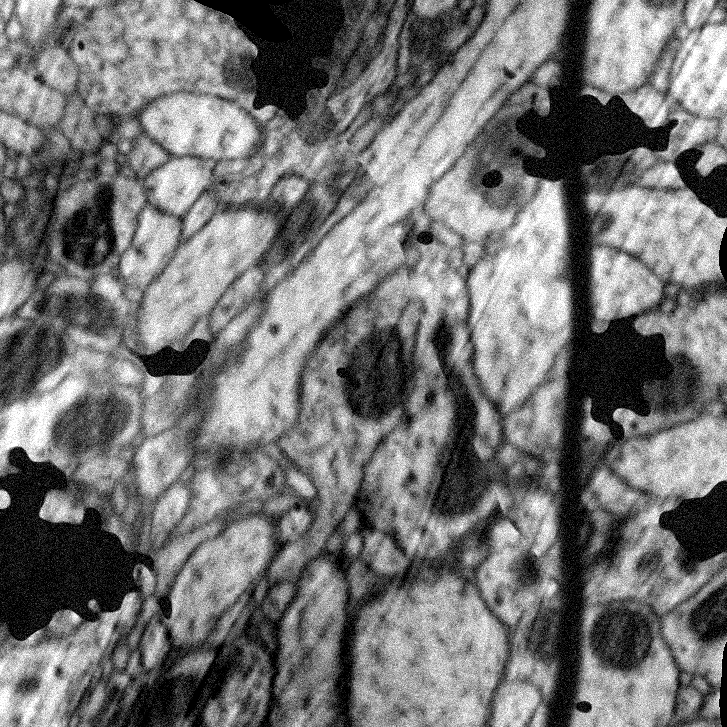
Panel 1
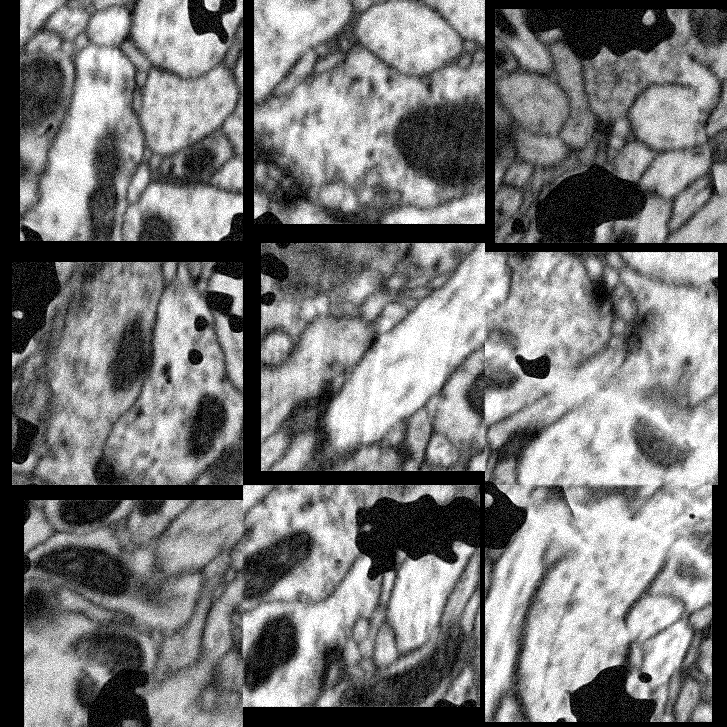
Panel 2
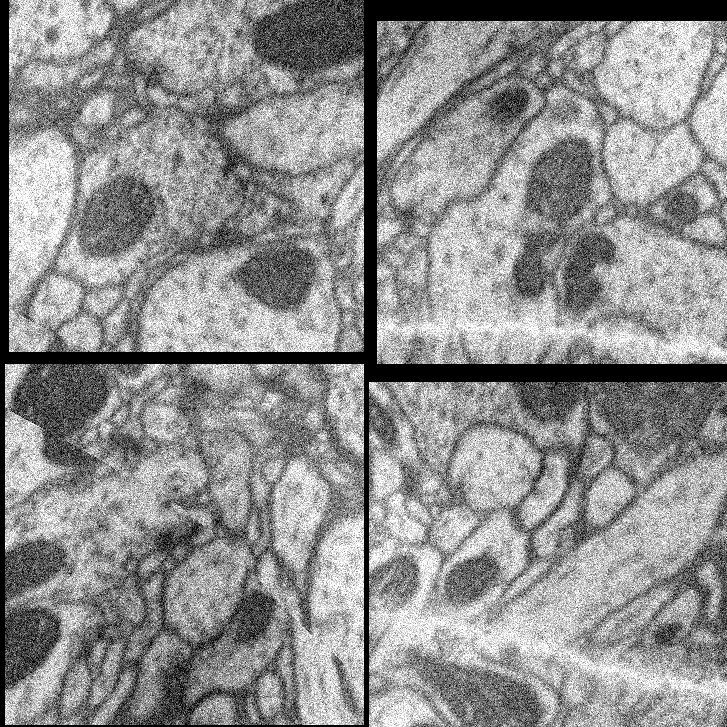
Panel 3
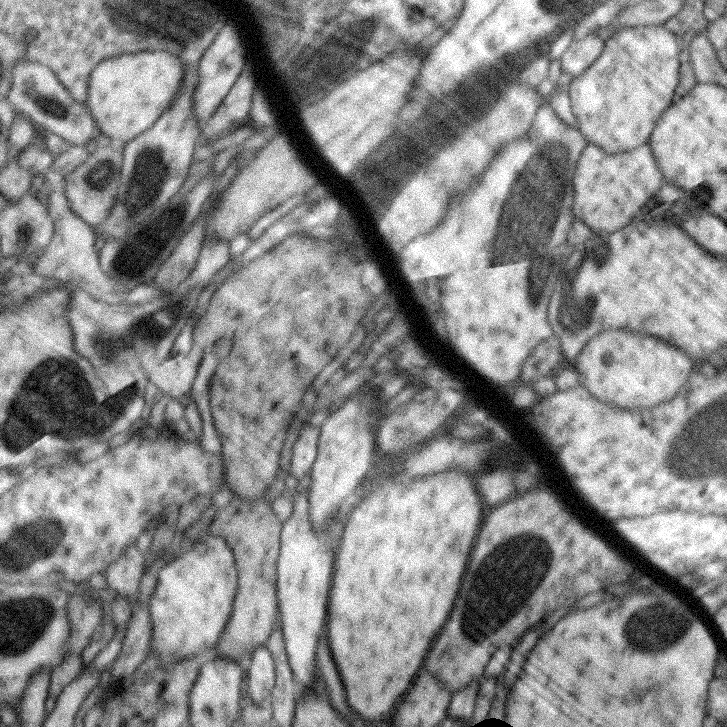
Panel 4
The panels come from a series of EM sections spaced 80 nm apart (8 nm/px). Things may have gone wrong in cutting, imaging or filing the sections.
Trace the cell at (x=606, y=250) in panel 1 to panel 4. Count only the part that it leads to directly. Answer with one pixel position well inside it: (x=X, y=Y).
(x=624, y=371)

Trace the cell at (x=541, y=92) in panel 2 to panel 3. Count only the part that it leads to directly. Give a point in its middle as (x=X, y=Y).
(x=389, y=477)

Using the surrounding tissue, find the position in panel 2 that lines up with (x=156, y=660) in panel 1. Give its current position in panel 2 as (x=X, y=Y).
(x=388, y=648)

